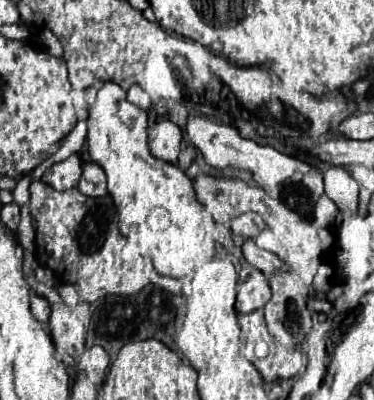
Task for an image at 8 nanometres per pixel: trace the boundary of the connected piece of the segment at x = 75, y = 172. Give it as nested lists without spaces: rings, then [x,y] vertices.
[[[71,155],[67,157],[65,161],[59,161],[59,163],[53,163],[41,177],[43,183],[63,191],[63,189],[73,189],[79,181],[83,173],[83,163],[77,155]]]

